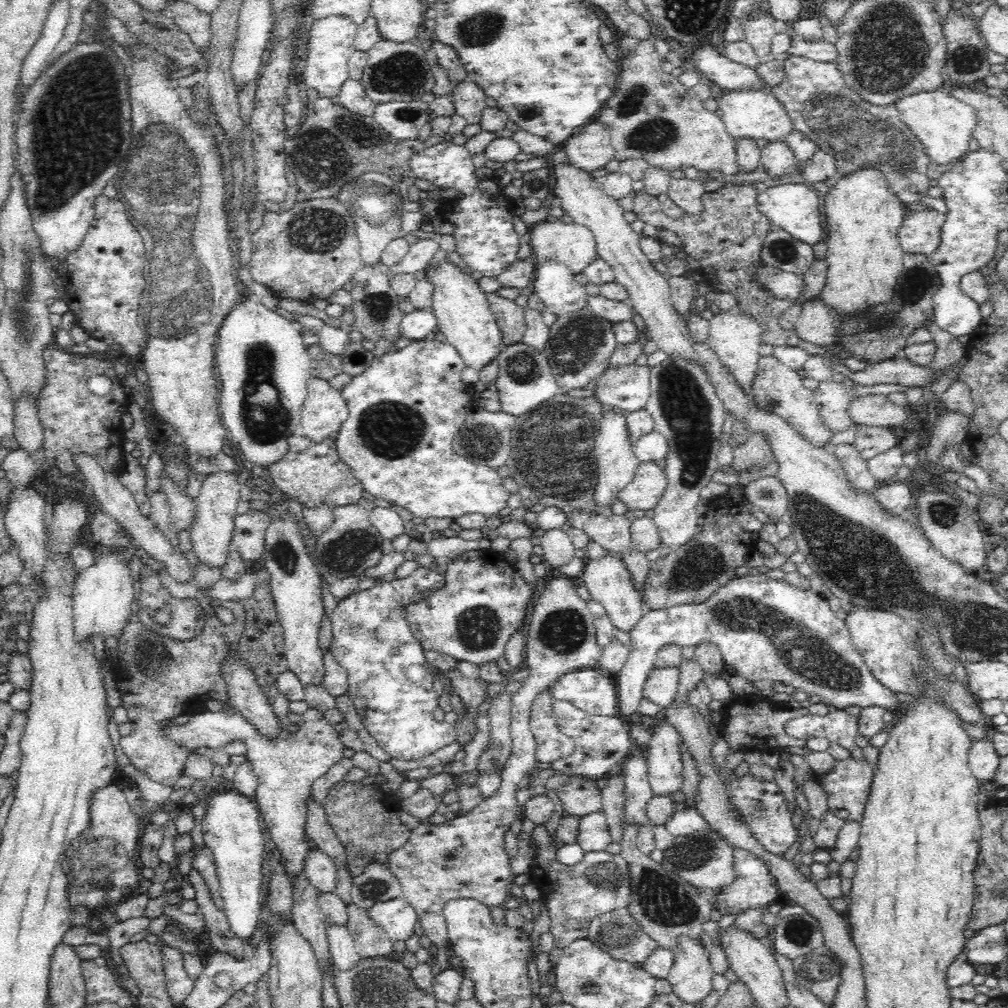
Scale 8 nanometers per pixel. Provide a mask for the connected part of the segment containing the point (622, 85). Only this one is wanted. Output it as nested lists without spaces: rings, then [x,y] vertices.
[[[648,36],[639,40],[630,52],[622,53],[619,61],[620,72],[614,96],[606,102],[599,113],[597,122],[607,125],[611,132],[611,144],[615,149],[615,160],[644,160],[649,166],[667,171],[697,168],[706,175],[712,170],[720,170],[729,177],[736,174],[737,144],[727,132],[718,113],[709,112],[703,102],[689,96],[687,89],[681,86],[678,77],[662,71],[662,59],[654,49],[656,38]]]

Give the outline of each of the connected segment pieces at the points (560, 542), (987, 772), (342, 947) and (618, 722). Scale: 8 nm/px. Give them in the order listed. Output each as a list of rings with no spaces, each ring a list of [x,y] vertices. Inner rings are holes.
[[[562,529],[549,530],[541,536],[541,546],[544,549],[543,562],[546,567],[560,568],[564,564],[568,564],[574,557],[572,539],[568,533]]]
[[[990,729],[986,732],[986,739],[975,739],[968,753],[970,770],[980,785],[984,782],[994,782],[1001,757],[994,749],[992,731]]]
[[[347,925],[327,927],[330,954],[340,971],[350,970],[361,958]]]
[[[554,700],[553,713],[560,731],[574,741],[572,754],[551,762],[550,768],[555,771],[555,774],[583,776],[595,780],[608,777],[620,767],[633,742],[627,720],[620,716],[588,714],[566,700]]]

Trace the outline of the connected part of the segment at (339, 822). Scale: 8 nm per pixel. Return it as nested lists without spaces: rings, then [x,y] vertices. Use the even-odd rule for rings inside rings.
[[[340,781],[328,791],[324,803],[328,822],[332,825],[344,851],[352,876],[357,877],[372,863],[389,864],[389,856],[408,841],[411,831],[398,819],[398,802],[373,784]]]

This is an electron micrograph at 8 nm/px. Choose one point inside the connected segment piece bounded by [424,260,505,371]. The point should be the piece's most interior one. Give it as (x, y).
(462, 314)

